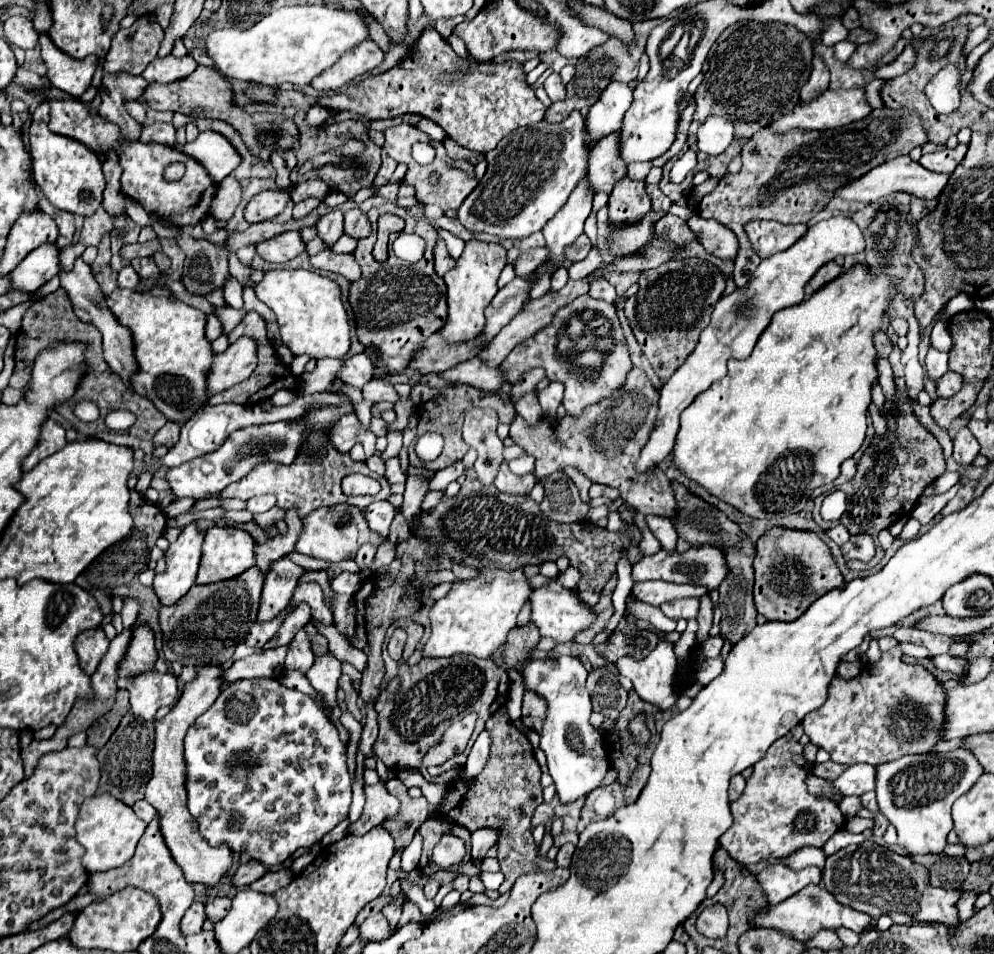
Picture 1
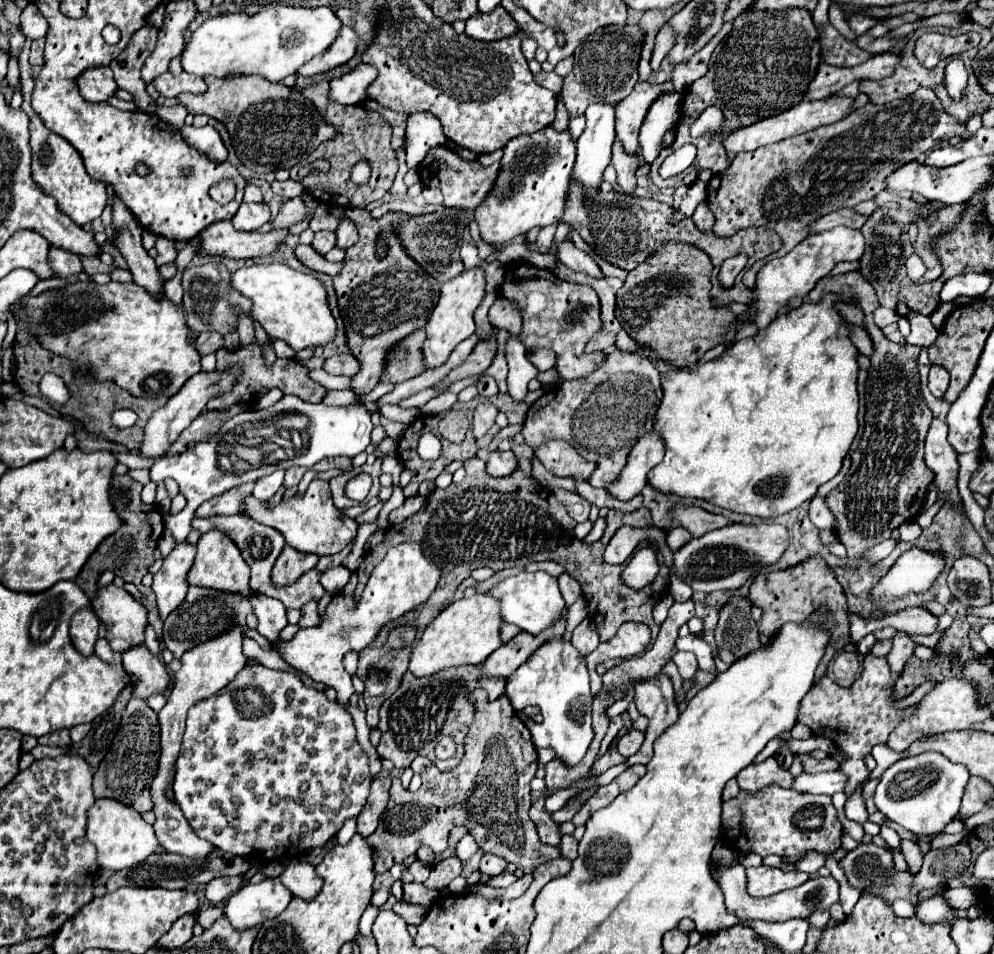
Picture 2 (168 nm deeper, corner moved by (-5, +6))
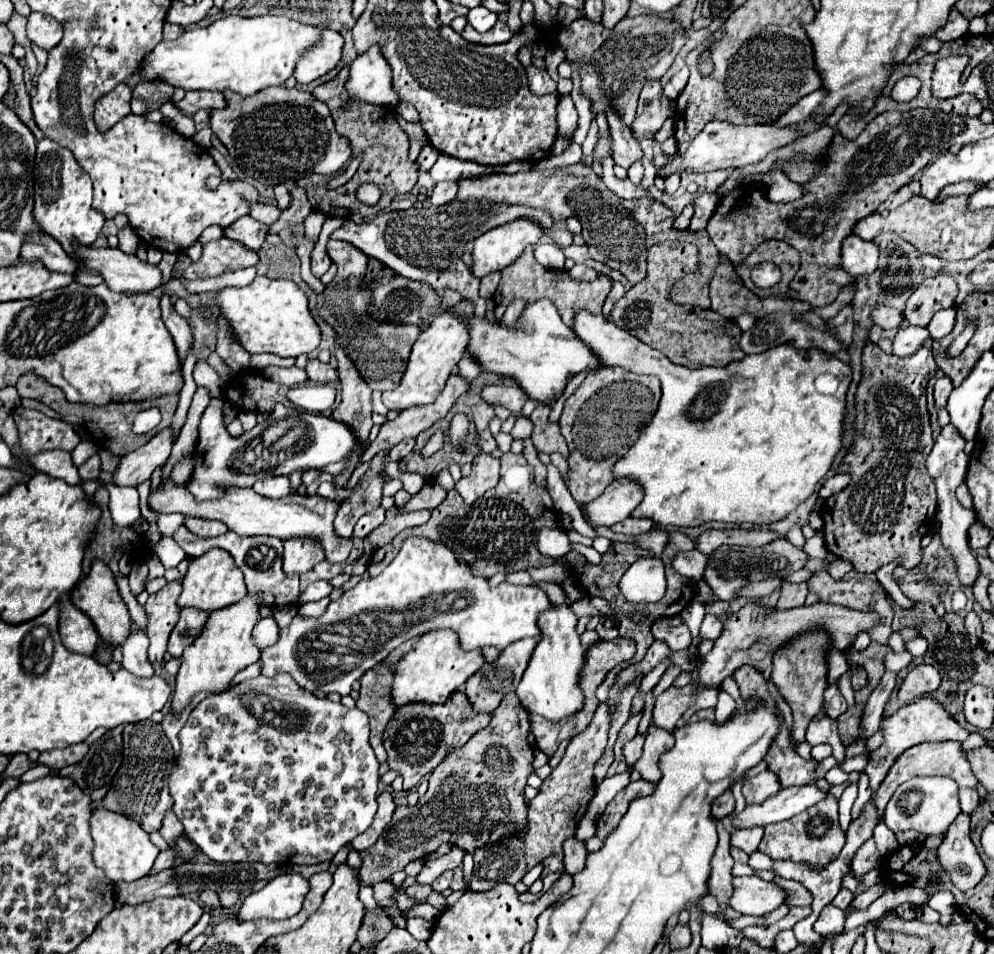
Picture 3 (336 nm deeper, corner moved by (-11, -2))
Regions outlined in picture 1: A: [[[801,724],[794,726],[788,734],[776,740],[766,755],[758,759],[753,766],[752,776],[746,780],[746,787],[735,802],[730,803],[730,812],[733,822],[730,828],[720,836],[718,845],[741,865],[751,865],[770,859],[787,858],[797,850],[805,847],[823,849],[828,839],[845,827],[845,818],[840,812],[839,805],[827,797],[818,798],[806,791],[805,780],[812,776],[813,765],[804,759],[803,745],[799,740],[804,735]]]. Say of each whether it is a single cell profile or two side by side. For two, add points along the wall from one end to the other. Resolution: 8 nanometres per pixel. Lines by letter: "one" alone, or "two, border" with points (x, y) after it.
A: one

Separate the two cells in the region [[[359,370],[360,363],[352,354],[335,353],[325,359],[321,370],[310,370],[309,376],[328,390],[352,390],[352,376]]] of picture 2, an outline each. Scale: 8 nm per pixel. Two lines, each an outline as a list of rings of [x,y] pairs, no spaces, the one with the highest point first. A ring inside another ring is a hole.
[[[335,353],[335,356],[325,359],[322,369],[328,375],[352,377],[359,372],[360,363],[350,353]]]
[[[312,369],[309,376],[328,390],[352,390],[352,377],[328,375],[323,369]]]

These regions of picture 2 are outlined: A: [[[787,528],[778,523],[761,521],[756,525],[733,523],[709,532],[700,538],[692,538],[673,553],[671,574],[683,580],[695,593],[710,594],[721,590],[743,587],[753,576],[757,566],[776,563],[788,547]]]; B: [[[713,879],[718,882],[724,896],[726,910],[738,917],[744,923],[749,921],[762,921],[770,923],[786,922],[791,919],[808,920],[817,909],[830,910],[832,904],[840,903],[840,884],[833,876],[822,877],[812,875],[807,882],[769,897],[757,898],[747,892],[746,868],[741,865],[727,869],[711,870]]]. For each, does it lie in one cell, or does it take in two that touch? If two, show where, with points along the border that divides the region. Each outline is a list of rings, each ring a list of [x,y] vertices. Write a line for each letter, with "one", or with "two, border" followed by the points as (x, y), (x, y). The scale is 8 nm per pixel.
A: one
B: one

